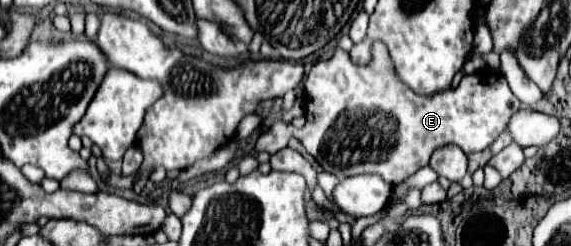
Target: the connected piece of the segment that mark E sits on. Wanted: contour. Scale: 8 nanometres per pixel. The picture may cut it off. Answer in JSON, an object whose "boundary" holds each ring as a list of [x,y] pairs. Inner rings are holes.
{"boundary":[[[376,45],[374,61],[366,67],[352,63],[350,55],[338,47],[330,59],[312,65],[304,79],[304,93],[306,125],[294,129],[292,137],[304,145],[320,167],[340,179],[376,173],[390,185],[398,185],[426,167],[432,153],[442,145],[454,143],[466,155],[486,149],[504,131],[510,115],[520,109],[506,77],[494,71],[482,71],[482,77],[478,73],[466,75],[456,89],[446,89],[434,97],[416,95],[390,73],[384,45]],[[376,113],[388,119],[374,119],[376,123],[370,125],[370,115]],[[390,117],[396,127],[392,149]]]}

